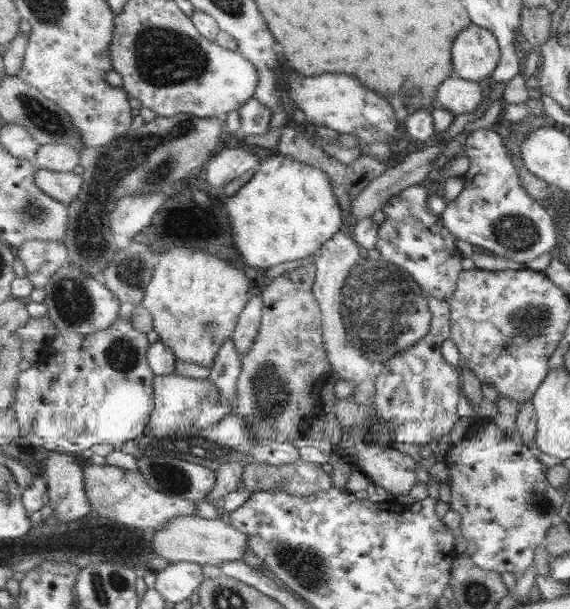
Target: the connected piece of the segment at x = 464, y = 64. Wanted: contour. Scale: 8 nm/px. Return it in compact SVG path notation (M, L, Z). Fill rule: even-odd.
M473 23L457 37L452 54L455 75L484 84L497 69L502 53L497 36Z

